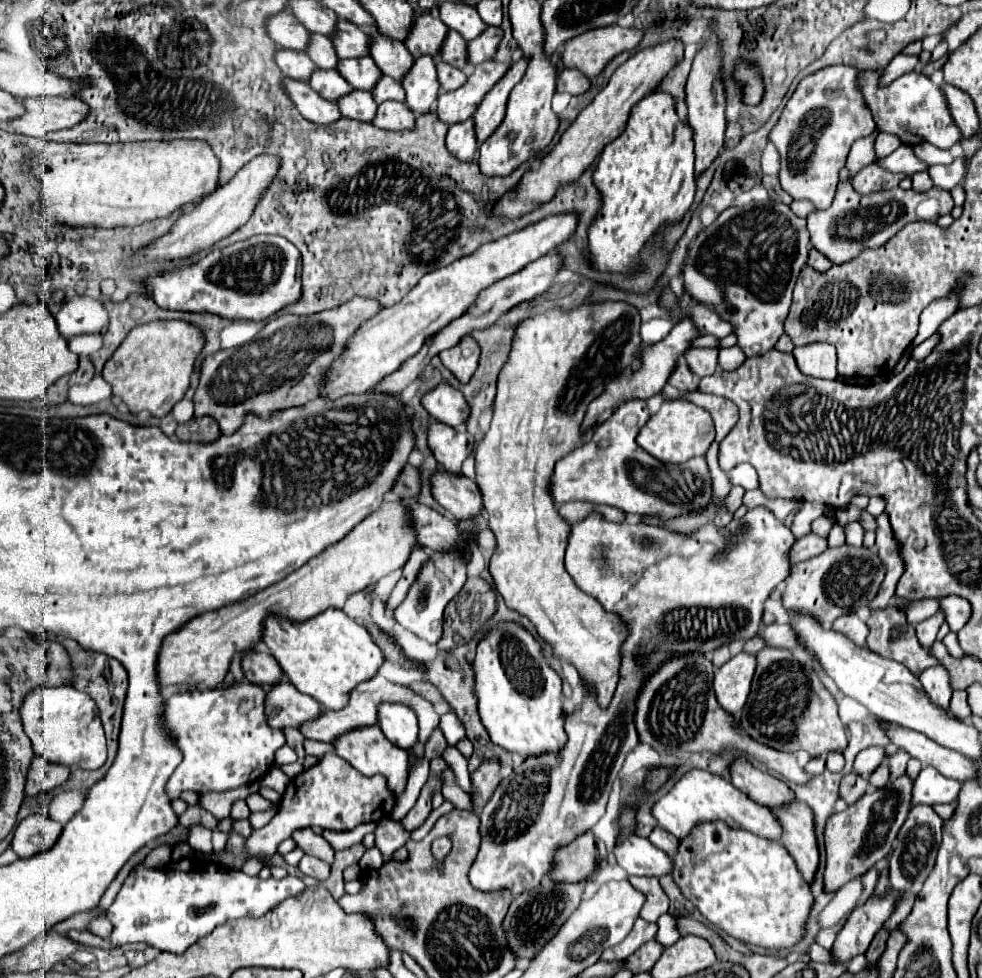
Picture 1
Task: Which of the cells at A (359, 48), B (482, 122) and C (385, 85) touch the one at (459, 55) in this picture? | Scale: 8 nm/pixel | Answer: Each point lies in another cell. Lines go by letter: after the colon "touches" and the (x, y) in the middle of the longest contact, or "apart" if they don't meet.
A: apart
B: apart
C: apart

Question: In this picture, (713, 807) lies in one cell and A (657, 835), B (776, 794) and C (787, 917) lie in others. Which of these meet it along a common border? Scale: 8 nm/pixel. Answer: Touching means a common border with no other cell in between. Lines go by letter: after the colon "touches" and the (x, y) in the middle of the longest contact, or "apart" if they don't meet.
A: touches (668, 831)
B: touches (745, 793)
C: touches (731, 827)

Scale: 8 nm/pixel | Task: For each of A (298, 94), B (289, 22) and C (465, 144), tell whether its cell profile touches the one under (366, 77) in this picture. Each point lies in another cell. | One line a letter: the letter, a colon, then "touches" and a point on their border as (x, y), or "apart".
A: apart
B: apart
C: apart

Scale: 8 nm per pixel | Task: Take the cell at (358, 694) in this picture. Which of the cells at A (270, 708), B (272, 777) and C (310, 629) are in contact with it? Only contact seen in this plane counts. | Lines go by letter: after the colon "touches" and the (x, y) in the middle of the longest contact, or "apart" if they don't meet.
A: touches (310, 719)
B: apart
C: touches (347, 695)

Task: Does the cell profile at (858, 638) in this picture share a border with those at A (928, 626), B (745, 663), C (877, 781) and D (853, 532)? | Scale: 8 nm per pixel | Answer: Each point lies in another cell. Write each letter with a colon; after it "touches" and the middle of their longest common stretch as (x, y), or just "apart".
A: apart
B: apart
C: apart
D: apart

